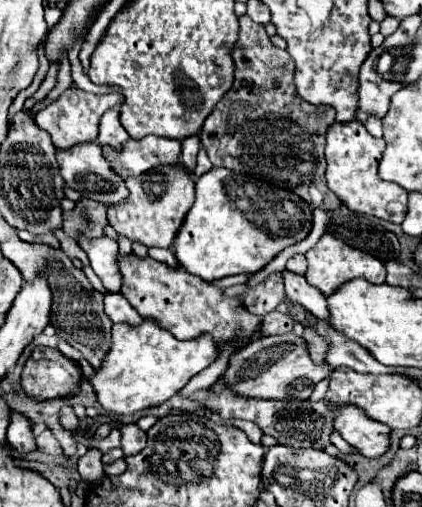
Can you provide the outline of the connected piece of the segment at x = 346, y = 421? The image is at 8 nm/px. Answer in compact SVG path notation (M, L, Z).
M343 407L335 411L335 429L361 455L379 459L391 445L391 429L379 421L371 421L361 409Z

